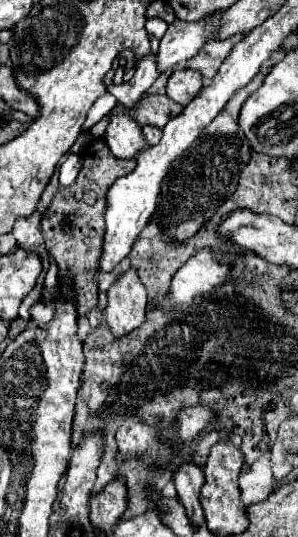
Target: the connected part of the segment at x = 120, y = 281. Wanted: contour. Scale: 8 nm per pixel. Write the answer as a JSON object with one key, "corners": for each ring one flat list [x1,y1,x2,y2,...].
{"corners":[[129,268,107,290,105,320,115,336,123,336,145,322,147,292,141,284,137,270]]}

